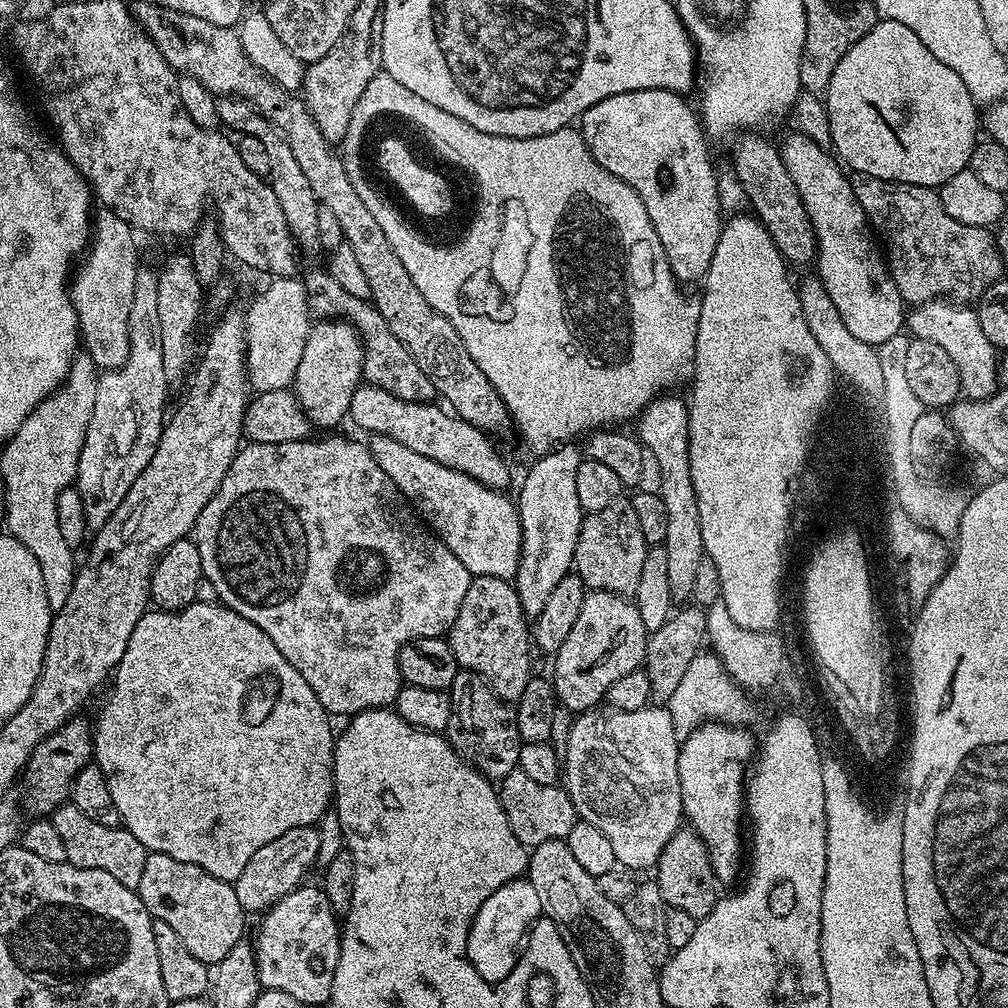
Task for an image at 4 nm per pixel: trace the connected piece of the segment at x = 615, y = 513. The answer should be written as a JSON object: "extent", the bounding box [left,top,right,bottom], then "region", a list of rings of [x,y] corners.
{"extent":[572,499,649,597],"region":[[[631,499],[615,500],[610,502],[610,506],[585,515],[578,534],[578,546],[574,546],[572,562],[575,575],[582,578],[585,589],[635,597],[642,562],[646,562],[649,547],[642,538],[642,529],[638,527]]]}

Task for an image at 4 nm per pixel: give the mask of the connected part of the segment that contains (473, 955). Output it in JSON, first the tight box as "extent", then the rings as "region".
{"extent":[467,876,543,984],"region":[[[524,876],[504,883],[482,902],[467,935],[467,959],[484,981],[496,984],[513,972],[528,933],[543,912],[538,890]]]}

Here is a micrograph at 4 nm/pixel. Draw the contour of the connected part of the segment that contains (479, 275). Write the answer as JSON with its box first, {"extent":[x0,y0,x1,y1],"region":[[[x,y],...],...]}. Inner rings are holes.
{"extent":[359,74,700,454],"region":[[[386,74],[372,79],[372,84],[362,90],[359,99],[360,120],[371,120],[368,112],[380,118],[380,108],[412,108],[412,116],[416,116],[415,127],[421,130],[425,137],[436,132],[448,148],[456,148],[460,156],[464,156],[464,165],[471,166],[474,174],[480,174],[480,189],[482,190],[482,207],[480,220],[472,227],[472,236],[460,244],[455,250],[438,250],[428,248],[424,244],[424,272],[418,272],[414,277],[414,286],[422,290],[422,298],[438,310],[458,330],[466,350],[470,350],[470,358],[478,362],[478,370],[490,378],[494,390],[508,407],[509,417],[520,428],[520,436],[526,443],[532,444],[533,453],[543,454],[553,448],[571,441],[572,436],[579,432],[587,433],[593,426],[616,426],[619,420],[635,421],[642,409],[661,395],[665,390],[672,390],[675,384],[680,384],[692,375],[692,363],[696,357],[696,331],[700,317],[700,305],[695,299],[687,300],[680,293],[681,285],[670,270],[670,262],[666,258],[666,250],[658,238],[658,230],[654,230],[654,222],[650,222],[650,214],[646,214],[646,206],[642,206],[642,198],[622,178],[610,174],[592,157],[592,151],[586,146],[583,136],[575,127],[559,128],[557,132],[542,134],[534,138],[506,138],[486,134],[470,126],[470,122],[462,122],[462,118],[454,118],[454,114],[446,114],[446,110],[438,110],[438,106],[430,106],[418,94],[410,94],[402,82],[394,82]]]}

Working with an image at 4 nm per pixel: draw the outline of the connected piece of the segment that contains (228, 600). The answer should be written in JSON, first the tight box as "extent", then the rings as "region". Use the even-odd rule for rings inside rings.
{"extent":[194,434,472,718],"region":[[[336,434],[325,435],[328,436],[325,440],[309,438],[307,440],[299,440],[298,442],[255,445],[256,464],[237,462],[230,466],[230,470],[226,470],[226,478],[222,478],[218,490],[210,498],[210,502],[206,502],[202,514],[198,514],[198,522],[194,529],[194,539],[198,546],[198,558],[202,558],[204,579],[209,580],[211,585],[217,590],[219,603],[238,614],[242,614],[242,618],[254,622],[254,626],[258,626],[262,630],[262,634],[266,634],[266,638],[270,638],[270,642],[274,642],[274,646],[278,646],[278,651],[282,653],[282,658],[286,658],[286,662],[290,662],[290,666],[294,666],[294,670],[298,670],[298,674],[302,674],[302,678],[306,678],[306,682],[310,682],[310,690],[314,690],[314,694],[318,694],[318,702],[322,702],[322,706],[326,711],[333,717],[344,716],[343,718],[351,718],[356,713],[364,712],[368,708],[387,708],[395,705],[396,696],[400,693],[402,687],[399,670],[399,651],[407,644],[417,640],[428,639],[431,636],[443,637],[447,633],[448,629],[452,627],[454,618],[458,618],[458,610],[462,607],[462,598],[466,598],[466,590],[470,590],[472,576],[466,570],[466,566],[462,566],[462,562],[458,562],[458,558],[454,558],[454,554],[450,554],[450,550],[439,540],[436,533],[428,527],[427,523],[421,519],[411,503],[405,500],[402,493],[398,490],[398,486],[394,486],[394,482],[390,482],[390,477],[386,475],[386,470],[382,470],[382,466],[378,466],[378,462],[374,462],[372,452],[368,449],[367,443],[361,442],[359,444],[356,440],[347,440],[344,436],[332,435]]]}

